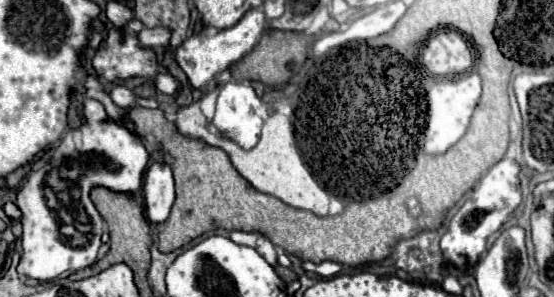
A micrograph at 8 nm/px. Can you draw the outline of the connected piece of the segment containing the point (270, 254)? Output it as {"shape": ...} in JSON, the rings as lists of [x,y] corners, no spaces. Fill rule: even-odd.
{"shape":[[[231,231],[229,237],[239,243],[239,245],[247,245],[247,247],[253,247],[269,265],[277,265],[277,249],[273,247],[273,243],[263,235],[263,233],[245,233],[245,231]]]}

